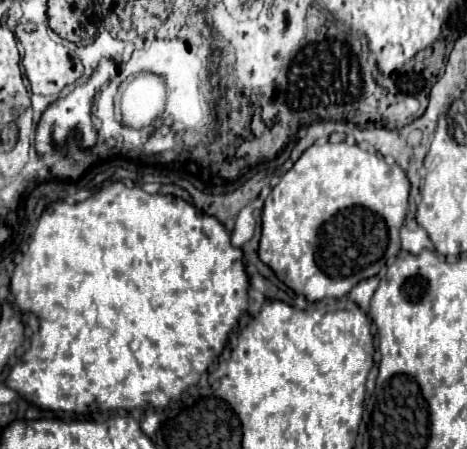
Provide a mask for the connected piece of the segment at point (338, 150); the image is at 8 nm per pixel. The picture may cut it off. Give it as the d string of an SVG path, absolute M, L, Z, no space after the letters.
M345 141L337 145L315 143L281 177L273 187L269 201L264 203L259 259L273 269L277 279L295 293L305 295L307 301L319 301L325 297L339 299L361 279L377 275L383 265L395 261L401 249L399 229L405 221L409 189L409 179L397 163L387 165L383 157L369 153L359 145L347 145Z

